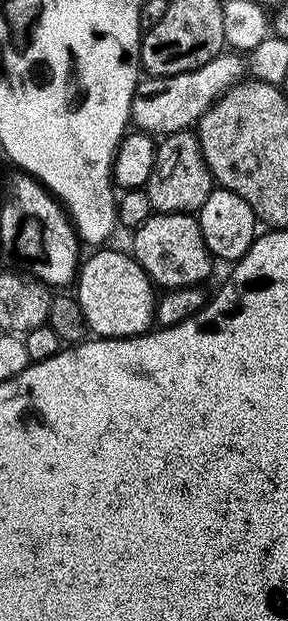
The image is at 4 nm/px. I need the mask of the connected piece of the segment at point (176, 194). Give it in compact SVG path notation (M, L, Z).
M192 130L176 131L175 134L166 135L160 140L157 160L153 163L149 180L145 182L143 189L151 201L154 212L200 212L207 197L215 189L215 180L201 156L200 142Z

